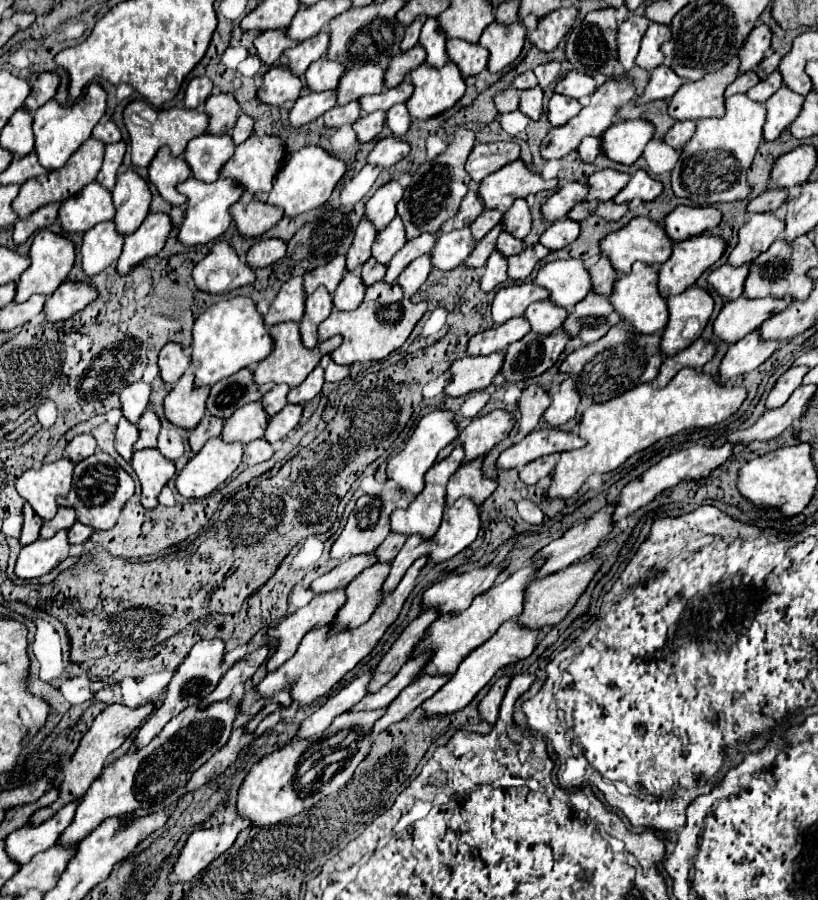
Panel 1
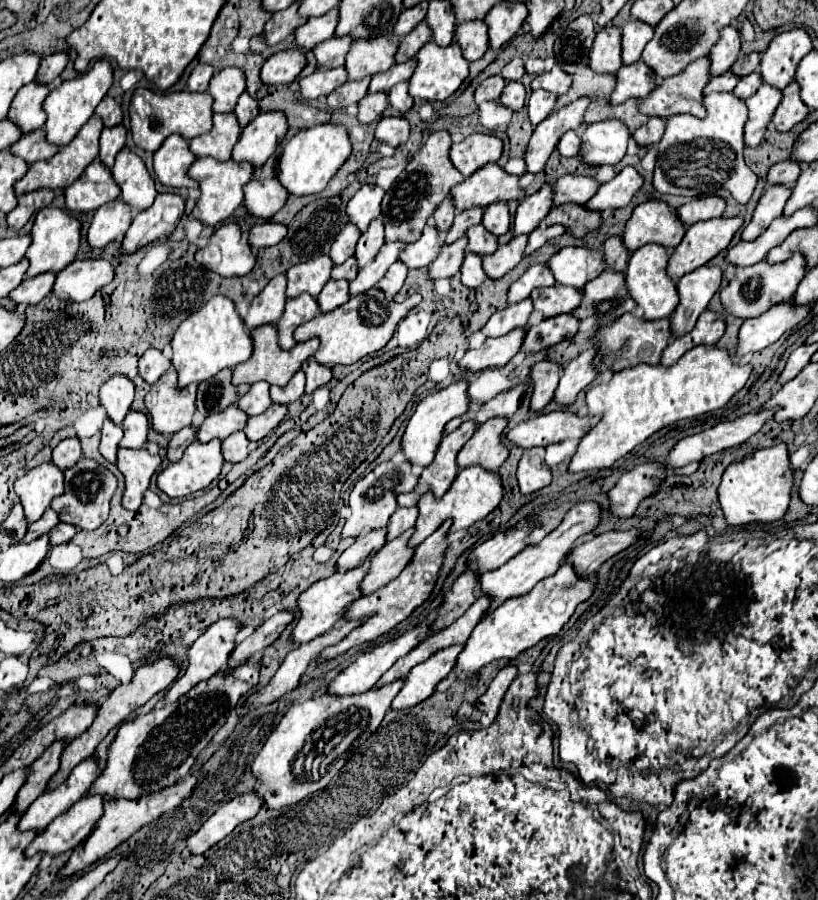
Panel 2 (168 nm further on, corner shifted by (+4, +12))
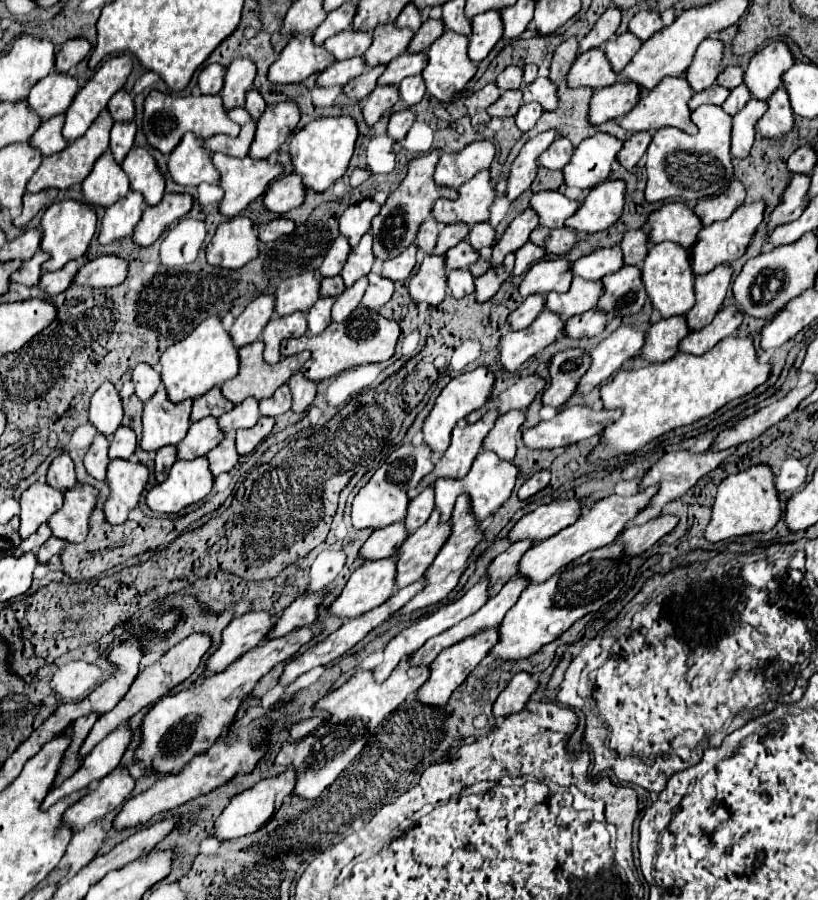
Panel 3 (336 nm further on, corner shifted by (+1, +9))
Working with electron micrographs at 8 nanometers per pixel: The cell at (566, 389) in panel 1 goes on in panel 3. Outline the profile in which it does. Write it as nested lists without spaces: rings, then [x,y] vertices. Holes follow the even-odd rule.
[[[621,325],[613,331],[605,341],[601,341],[595,349],[591,349],[591,367],[579,381],[577,391],[589,393],[593,387],[607,381],[621,365],[633,359],[645,343],[645,333],[635,325]]]

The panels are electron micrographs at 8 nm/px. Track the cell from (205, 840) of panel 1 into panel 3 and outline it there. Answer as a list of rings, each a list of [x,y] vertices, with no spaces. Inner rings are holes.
[[[287,769],[285,773],[279,773],[277,777],[271,777],[271,779],[263,779],[255,787],[235,795],[215,823],[215,837],[219,841],[227,841],[227,839],[255,833],[259,827],[263,827],[267,823],[267,819],[271,819],[275,815],[275,811],[281,807],[285,797],[289,797],[293,793],[295,779],[297,779],[297,773]]]

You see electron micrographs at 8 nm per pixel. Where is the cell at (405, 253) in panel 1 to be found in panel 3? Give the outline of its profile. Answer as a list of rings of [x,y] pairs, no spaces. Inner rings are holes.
[[[367,277],[359,279],[353,287],[345,289],[345,291],[337,297],[337,301],[335,301],[335,305],[333,305],[331,321],[341,323],[343,319],[347,319],[347,315],[351,315],[351,311],[359,305],[359,299],[363,297],[363,291],[365,291],[365,289],[367,289]]]

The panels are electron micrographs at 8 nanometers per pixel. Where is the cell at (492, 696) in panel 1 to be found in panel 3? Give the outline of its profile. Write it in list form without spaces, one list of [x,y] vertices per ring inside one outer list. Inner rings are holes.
[[[519,673],[511,679],[511,683],[505,687],[505,691],[497,697],[493,705],[493,717],[503,719],[513,713],[523,711],[525,703],[531,699],[531,695],[537,691],[539,683],[531,679],[529,673]]]

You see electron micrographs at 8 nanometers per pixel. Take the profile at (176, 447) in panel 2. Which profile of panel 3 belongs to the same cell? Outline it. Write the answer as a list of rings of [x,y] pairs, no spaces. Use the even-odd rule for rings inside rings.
[[[161,447],[155,453],[155,481],[161,483],[167,475],[171,465],[177,461],[177,449],[175,447]]]

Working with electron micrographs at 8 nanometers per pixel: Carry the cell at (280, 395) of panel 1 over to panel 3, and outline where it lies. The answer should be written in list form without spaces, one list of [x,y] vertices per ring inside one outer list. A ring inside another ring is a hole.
[[[245,399],[239,407],[233,407],[229,413],[225,413],[217,419],[219,429],[223,433],[229,433],[229,431],[253,427],[259,419],[259,407],[257,405],[259,405],[257,399]]]

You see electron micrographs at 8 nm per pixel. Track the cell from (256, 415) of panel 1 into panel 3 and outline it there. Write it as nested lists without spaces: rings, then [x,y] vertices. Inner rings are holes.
[[[201,419],[191,423],[185,439],[177,443],[177,459],[197,459],[217,447],[225,435],[217,427],[217,419]]]

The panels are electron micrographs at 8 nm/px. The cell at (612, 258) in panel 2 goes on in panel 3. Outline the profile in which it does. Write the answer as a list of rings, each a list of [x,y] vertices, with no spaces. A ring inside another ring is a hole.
[[[643,229],[627,231],[621,241],[621,249],[623,249],[625,265],[639,265],[641,267],[643,259],[647,257],[647,251],[649,251],[649,235]]]

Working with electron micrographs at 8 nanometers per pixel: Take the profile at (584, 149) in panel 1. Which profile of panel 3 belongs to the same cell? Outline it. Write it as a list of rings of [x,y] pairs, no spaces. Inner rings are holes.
[[[559,137],[559,139],[555,139],[555,141],[551,143],[551,147],[549,147],[547,151],[543,151],[543,155],[539,155],[537,165],[539,165],[539,167],[545,167],[545,169],[559,169],[559,171],[561,171],[561,169],[569,163],[573,151],[575,151],[575,149],[571,147],[569,139]]]

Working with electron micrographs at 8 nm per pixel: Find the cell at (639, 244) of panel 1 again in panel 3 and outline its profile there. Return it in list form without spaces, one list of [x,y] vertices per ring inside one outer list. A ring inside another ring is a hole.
[[[679,201],[663,205],[661,211],[651,213],[647,225],[649,225],[651,243],[675,241],[683,247],[693,247],[703,227],[695,211]]]

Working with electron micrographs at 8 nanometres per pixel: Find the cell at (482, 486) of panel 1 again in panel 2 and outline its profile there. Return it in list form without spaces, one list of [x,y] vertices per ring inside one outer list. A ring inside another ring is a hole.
[[[492,418],[478,426],[474,436],[464,444],[464,448],[456,456],[458,470],[476,464],[488,472],[498,470],[508,458],[508,448],[500,442],[500,434],[506,428],[506,424],[508,420],[504,418]]]

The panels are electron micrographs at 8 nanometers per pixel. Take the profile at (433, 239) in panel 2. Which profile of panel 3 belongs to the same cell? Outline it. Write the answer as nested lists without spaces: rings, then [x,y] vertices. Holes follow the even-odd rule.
[[[411,245],[407,247],[401,255],[397,255],[395,259],[387,259],[383,261],[383,269],[381,269],[381,277],[389,279],[389,281],[403,281],[409,279],[413,267],[415,267],[415,255],[417,255],[417,247]]]

